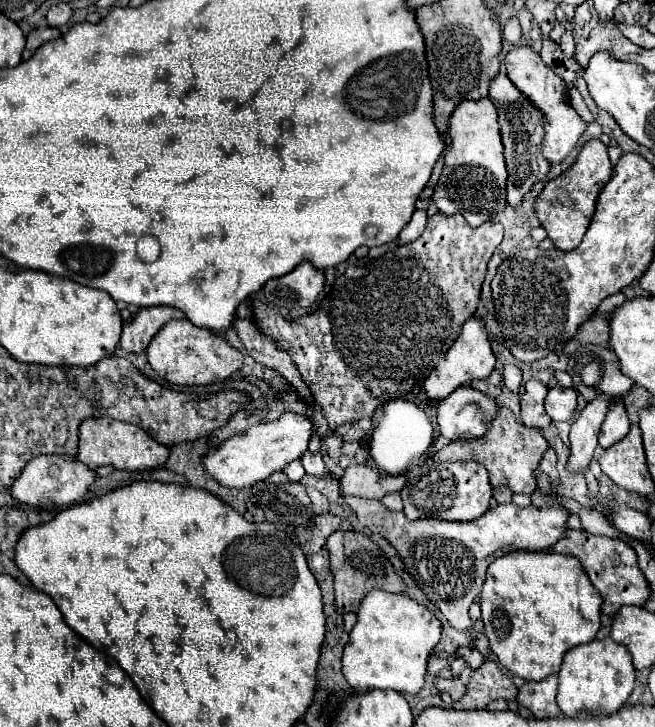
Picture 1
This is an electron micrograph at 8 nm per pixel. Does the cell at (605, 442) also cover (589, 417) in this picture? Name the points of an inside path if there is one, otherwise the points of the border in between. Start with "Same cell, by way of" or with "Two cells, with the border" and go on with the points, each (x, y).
Two cells, with the border (598, 447), (600, 428), (606, 419), (608, 410), (612, 407), (612, 404), (616, 403), (616, 399)

